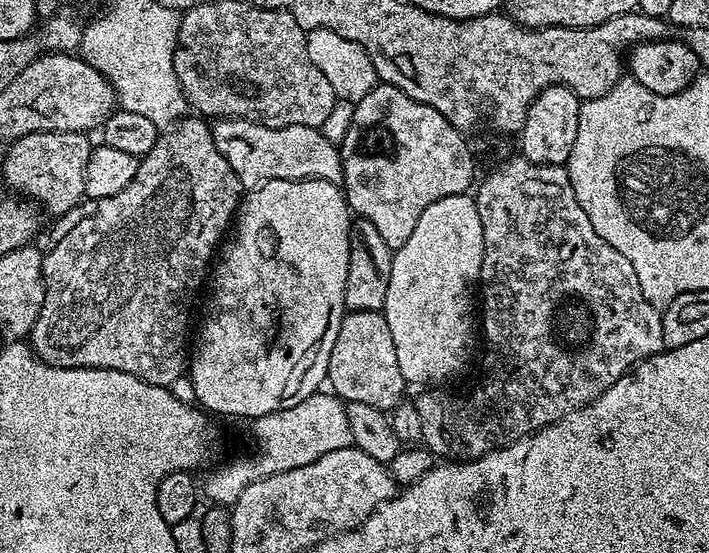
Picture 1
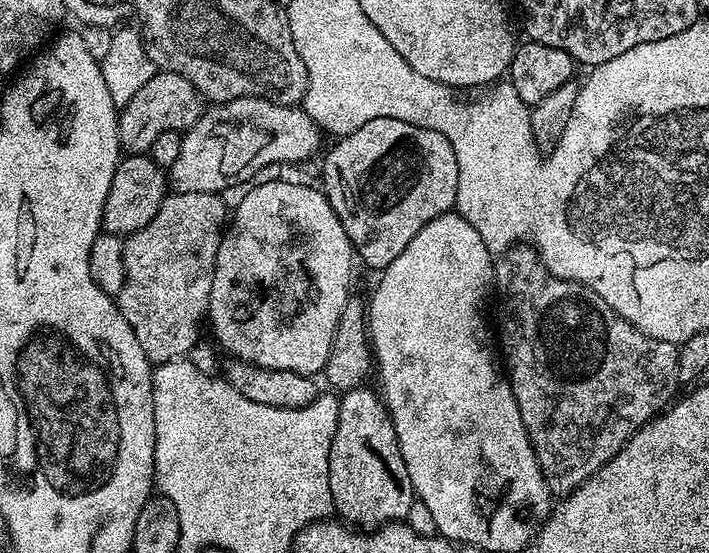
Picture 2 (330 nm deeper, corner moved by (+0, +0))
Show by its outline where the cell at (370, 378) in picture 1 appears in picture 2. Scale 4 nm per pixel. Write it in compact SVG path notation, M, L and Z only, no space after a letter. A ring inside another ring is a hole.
M375 387L351 388L340 396L338 426L334 430L334 442L330 446L330 494L335 515L341 521L360 530L375 530L381 524L395 524L406 521L414 499L410 470L406 470L406 458L398 446L398 434L394 430L392 415L384 404L381 393Z

